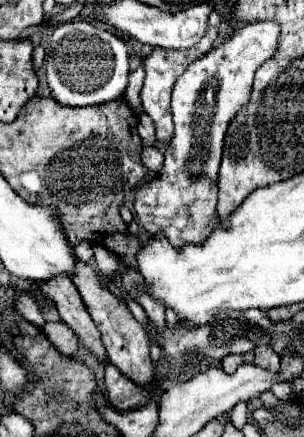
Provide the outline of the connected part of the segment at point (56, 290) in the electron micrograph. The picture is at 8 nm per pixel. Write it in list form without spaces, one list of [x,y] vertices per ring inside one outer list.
[[[57,276],[53,280],[49,280],[47,284],[37,284],[41,294],[51,298],[57,304],[59,316],[63,318],[63,322],[79,336],[79,340],[83,342],[83,346],[103,364],[107,364],[107,356],[105,356],[105,346],[101,344],[101,334],[97,332],[97,326],[93,324],[81,296],[79,290],[75,288],[75,284],[65,278],[65,276]]]

